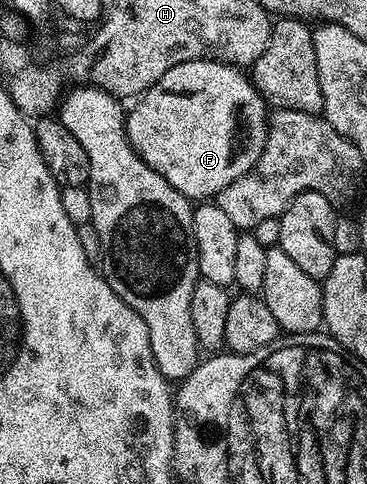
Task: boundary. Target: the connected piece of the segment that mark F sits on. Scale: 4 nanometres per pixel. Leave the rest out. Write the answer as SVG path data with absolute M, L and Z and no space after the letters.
M214 58L174 64L162 80L145 90L135 102L136 107L127 111L124 120L130 144L143 162L150 164L158 176L162 176L189 200L215 199L230 184L234 184L234 180L249 174L256 168L268 139L270 110L264 97L252 85L251 77L243 69Z

